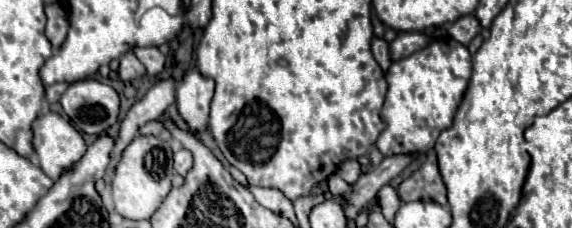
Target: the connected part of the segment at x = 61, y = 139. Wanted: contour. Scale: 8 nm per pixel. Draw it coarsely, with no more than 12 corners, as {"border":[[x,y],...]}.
{"border":[[45,112],[33,122],[41,170],[57,180],[87,144],[65,118]]}

